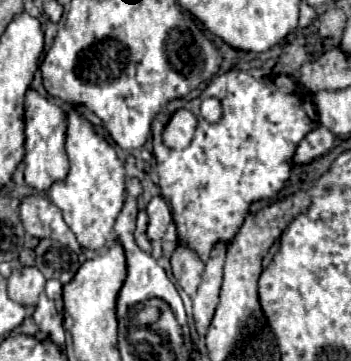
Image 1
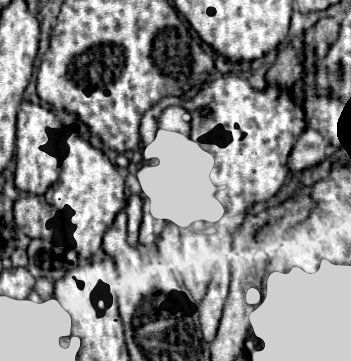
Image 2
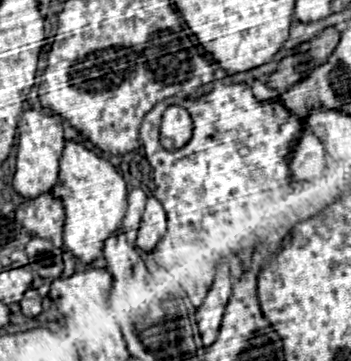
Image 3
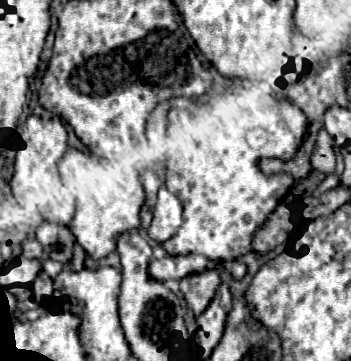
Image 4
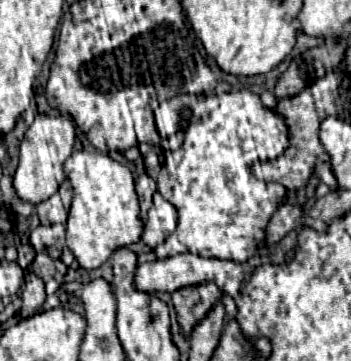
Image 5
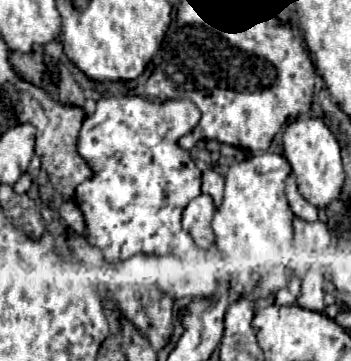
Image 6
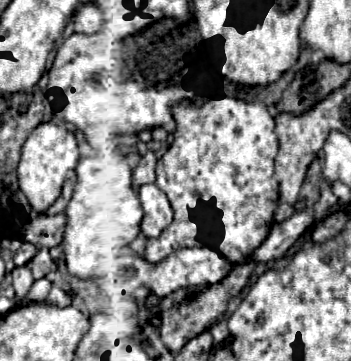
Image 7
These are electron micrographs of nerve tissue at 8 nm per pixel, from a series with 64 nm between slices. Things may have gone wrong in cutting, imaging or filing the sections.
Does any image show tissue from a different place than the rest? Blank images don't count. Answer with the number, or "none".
none

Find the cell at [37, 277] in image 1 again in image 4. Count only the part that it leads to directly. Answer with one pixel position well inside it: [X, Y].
[18, 276]

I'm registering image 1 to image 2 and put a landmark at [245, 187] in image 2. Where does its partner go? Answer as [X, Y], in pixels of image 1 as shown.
[252, 185]

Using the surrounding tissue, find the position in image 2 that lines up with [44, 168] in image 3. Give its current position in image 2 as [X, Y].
[44, 166]

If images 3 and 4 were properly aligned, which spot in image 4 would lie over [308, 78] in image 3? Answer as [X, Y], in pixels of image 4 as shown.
[320, 66]

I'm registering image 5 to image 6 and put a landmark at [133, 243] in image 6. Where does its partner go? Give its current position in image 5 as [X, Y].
[224, 242]

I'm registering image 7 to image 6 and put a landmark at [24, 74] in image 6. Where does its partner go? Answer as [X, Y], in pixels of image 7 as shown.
[338, 75]

